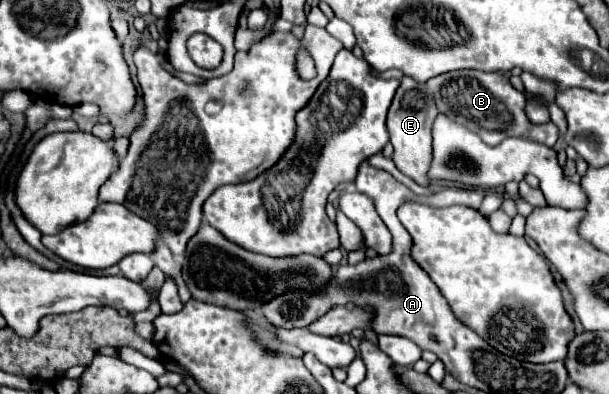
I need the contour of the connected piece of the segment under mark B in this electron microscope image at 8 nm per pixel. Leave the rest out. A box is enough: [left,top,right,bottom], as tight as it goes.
[426,71,558,147]

